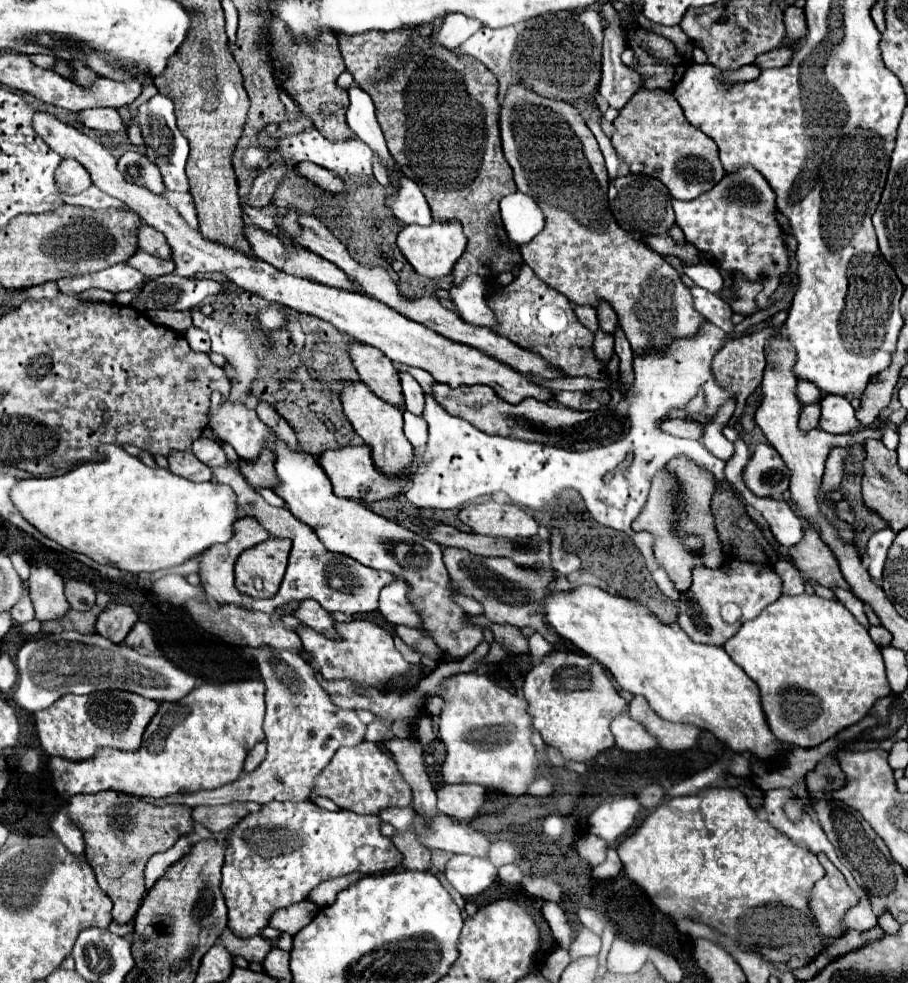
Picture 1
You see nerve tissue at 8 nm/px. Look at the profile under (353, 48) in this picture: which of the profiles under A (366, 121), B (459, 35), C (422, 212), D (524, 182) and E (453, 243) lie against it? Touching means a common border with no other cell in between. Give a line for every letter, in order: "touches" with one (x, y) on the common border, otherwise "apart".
A: touches (375, 117)
B: touches (439, 44)
C: touches (422, 193)
D: touches (502, 149)
E: touches (464, 235)

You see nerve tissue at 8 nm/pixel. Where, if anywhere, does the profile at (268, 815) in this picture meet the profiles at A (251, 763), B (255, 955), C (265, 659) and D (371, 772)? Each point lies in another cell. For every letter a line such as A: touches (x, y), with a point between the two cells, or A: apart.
A: apart
B: touches (241, 937)
C: touches (285, 801)
D: touches (359, 813)

